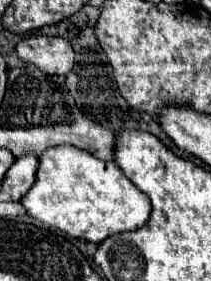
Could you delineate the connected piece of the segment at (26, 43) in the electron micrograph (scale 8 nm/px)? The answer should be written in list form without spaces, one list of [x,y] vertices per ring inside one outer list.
[[[31,34],[17,44],[17,54],[23,60],[33,62],[49,76],[67,76],[73,70],[73,48],[61,36]]]

